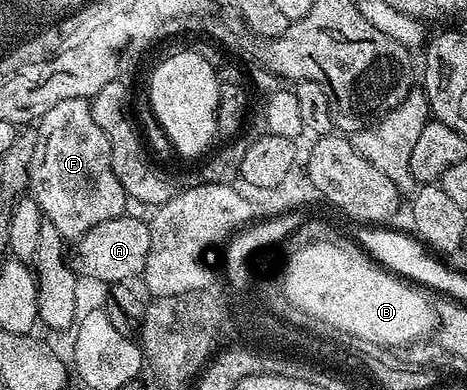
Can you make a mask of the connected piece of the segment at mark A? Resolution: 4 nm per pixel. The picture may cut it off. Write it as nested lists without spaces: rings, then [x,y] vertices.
[[[126,213],[103,221],[95,225],[87,234],[76,240],[77,265],[76,270],[82,275],[90,275],[93,279],[98,279],[101,283],[114,285],[132,281],[137,275],[140,276],[145,270],[147,253],[151,247],[151,237],[149,236],[148,222],[143,218],[132,219],[132,214]]]

